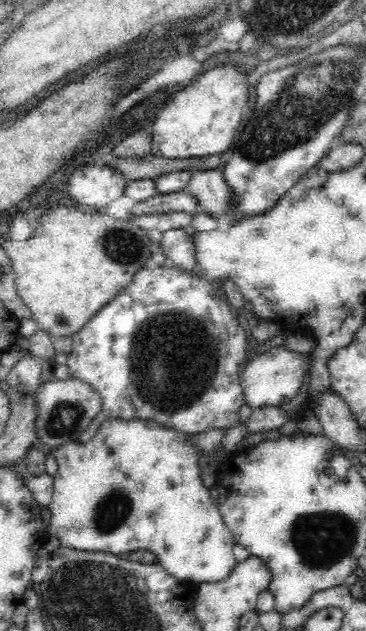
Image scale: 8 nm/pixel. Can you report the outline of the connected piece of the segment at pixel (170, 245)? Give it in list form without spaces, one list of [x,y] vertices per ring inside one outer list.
[[[172,229],[163,233],[159,246],[163,248],[169,264],[185,271],[191,271],[201,277],[196,265],[195,245],[193,245],[191,236],[183,229]]]

